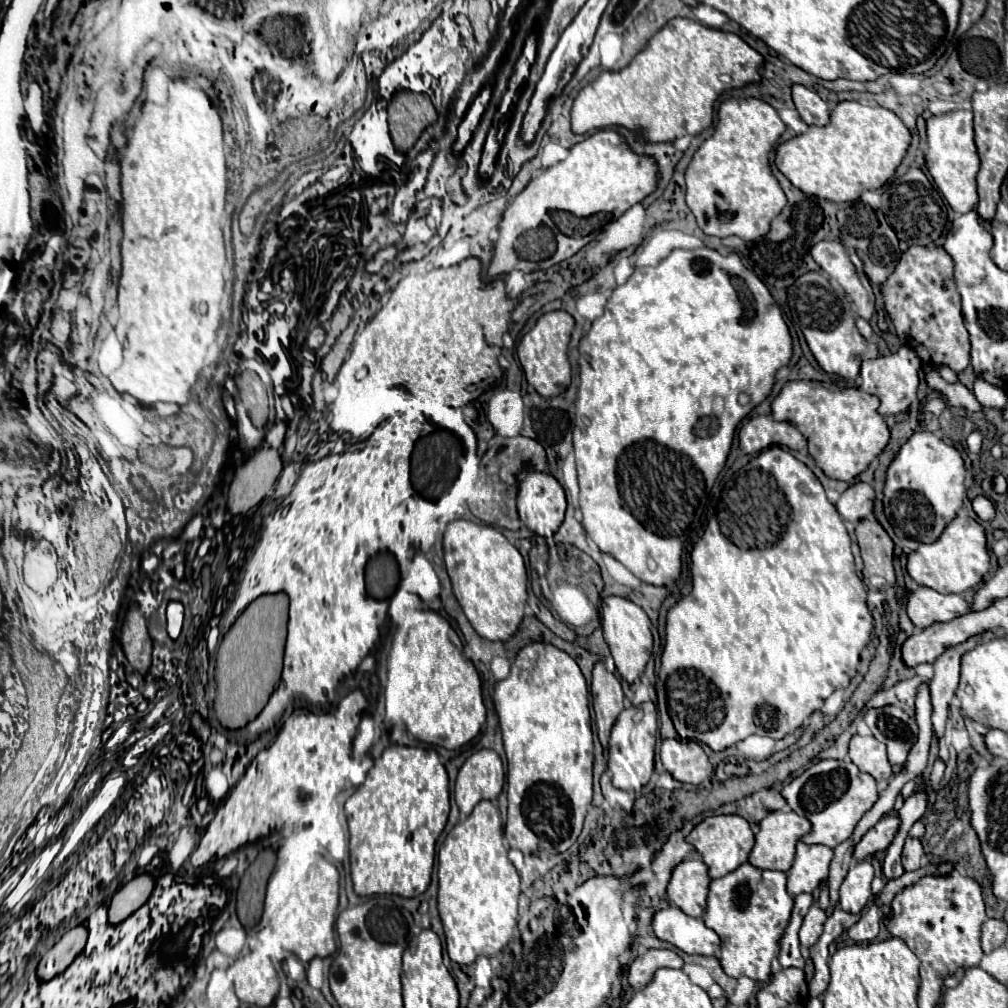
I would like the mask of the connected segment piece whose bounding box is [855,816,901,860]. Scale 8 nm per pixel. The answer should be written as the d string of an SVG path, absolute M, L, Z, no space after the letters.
M885 816L885 818L881 818L863 836L863 840L855 846L855 858L863 860L865 856L871 856L875 852L885 852L891 846L893 836L899 832L899 826L901 826L899 816Z

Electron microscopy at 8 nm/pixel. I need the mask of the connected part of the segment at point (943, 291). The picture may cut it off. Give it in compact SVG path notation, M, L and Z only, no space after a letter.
M909 246L895 272L881 286L881 294L901 344L913 348L921 362L929 366L949 366L955 374L969 366L969 332L963 326L953 260L941 246Z

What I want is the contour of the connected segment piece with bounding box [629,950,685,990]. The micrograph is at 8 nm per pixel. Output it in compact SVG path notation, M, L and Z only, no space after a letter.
M647 950L645 956L635 958L629 966L629 984L635 990L643 990L659 968L683 968L683 958L673 950Z

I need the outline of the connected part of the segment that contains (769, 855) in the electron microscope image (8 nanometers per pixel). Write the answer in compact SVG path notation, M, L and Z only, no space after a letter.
M783 810L769 812L759 822L749 862L761 870L787 872L795 858L795 844L807 832L811 832L811 822L805 816Z

